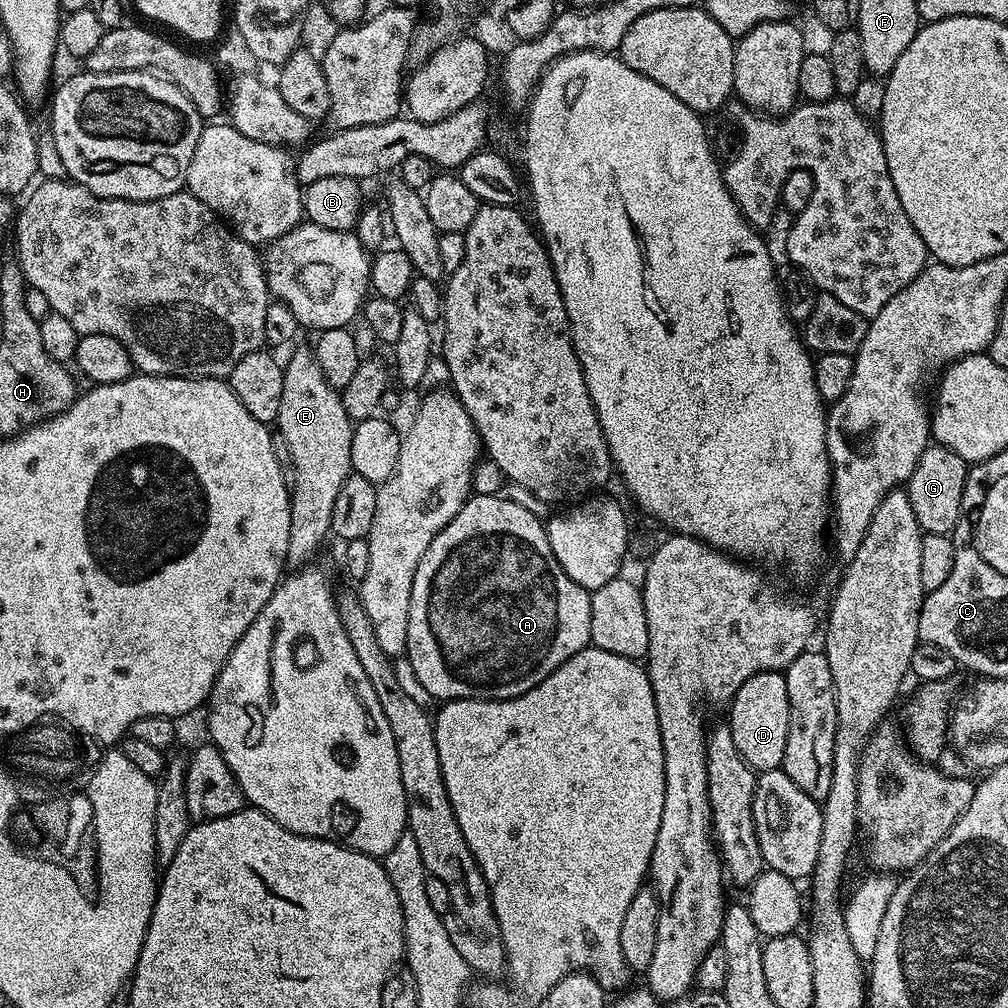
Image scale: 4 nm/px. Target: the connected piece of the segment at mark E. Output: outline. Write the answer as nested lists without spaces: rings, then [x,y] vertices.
[[[311,347],[291,349],[292,357],[284,364],[282,406],[278,406],[275,427],[290,446],[294,458],[294,482],[290,485],[290,542],[287,567],[299,570],[311,565],[324,539],[332,530],[334,501],[342,482],[353,471],[351,438],[354,421],[346,414],[340,392],[331,388],[316,361]]]

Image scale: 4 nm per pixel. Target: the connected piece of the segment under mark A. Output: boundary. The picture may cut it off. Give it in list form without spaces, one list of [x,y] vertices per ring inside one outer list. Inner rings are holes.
[[[469,495],[468,501],[450,518],[450,522],[426,546],[426,554],[422,554],[422,562],[418,562],[418,570],[414,574],[414,590],[410,594],[410,626],[408,627],[408,646],[406,658],[414,666],[414,674],[418,674],[418,682],[430,690],[437,701],[450,700],[509,700],[515,696],[526,694],[538,682],[542,682],[558,666],[562,666],[574,654],[578,654],[592,642],[590,634],[590,606],[592,597],[589,589],[578,586],[562,570],[562,566],[554,558],[548,545],[548,529],[542,520],[528,510],[518,506],[515,499],[504,500],[503,495],[477,496]]]

